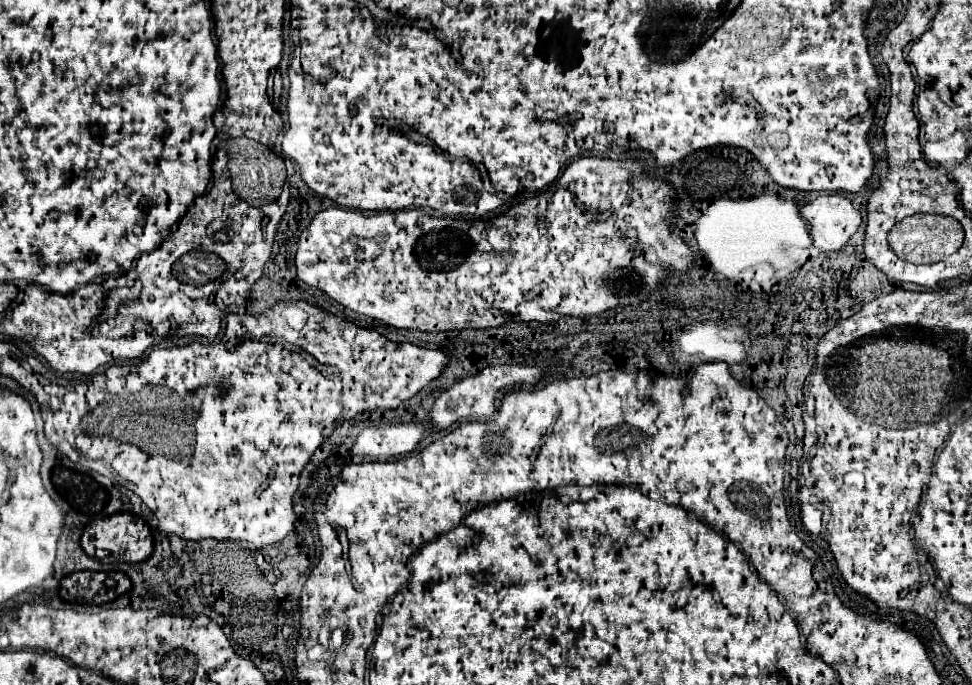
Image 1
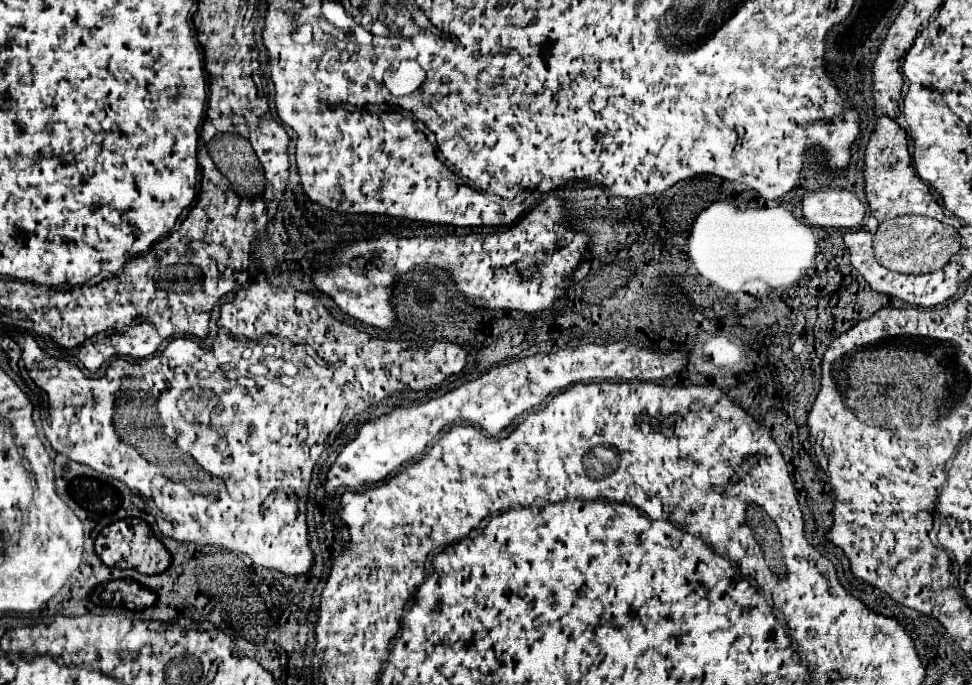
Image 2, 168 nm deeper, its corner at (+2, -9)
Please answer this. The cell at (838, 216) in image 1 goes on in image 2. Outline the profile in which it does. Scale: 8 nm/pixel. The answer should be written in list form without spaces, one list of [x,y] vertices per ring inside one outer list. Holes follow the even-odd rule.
[[[821,188],[803,194],[803,216],[809,224],[823,228],[857,228],[865,216],[861,200],[845,188]]]

